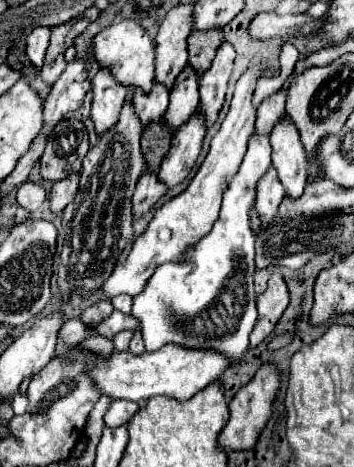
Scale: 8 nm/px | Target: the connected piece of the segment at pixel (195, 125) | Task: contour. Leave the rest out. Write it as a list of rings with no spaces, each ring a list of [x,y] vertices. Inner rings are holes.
[[[195,113],[185,125],[181,125],[181,129],[175,131],[171,149],[165,155],[161,169],[157,173],[159,181],[165,183],[167,189],[173,189],[183,179],[187,179],[201,151],[203,137],[205,137],[205,129],[203,129],[203,119],[199,113]]]

